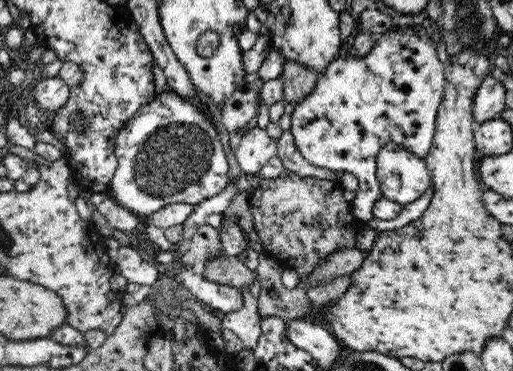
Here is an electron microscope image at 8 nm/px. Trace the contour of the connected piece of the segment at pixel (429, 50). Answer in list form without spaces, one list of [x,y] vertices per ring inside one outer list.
[[[422,25],[403,26],[399,27],[399,30],[391,29],[383,35],[374,36],[373,48],[371,48],[365,56],[359,56],[355,49],[349,46],[347,42],[341,42],[337,50],[337,55],[329,62],[329,66],[319,74],[316,84],[313,86],[313,90],[311,90],[303,100],[299,100],[299,102],[294,105],[294,109],[290,114],[291,125],[289,131],[291,131],[293,141],[295,141],[296,148],[301,152],[301,155],[314,166],[328,168],[328,170],[331,171],[341,171],[342,173],[349,172],[357,177],[359,188],[355,191],[355,197],[349,204],[352,216],[360,223],[368,222],[370,219],[374,218],[372,214],[374,208],[373,204],[382,197],[379,182],[376,178],[376,159],[379,149],[385,146],[385,144],[396,143],[401,145],[401,147],[405,147],[407,150],[411,150],[413,154],[423,160],[425,160],[429,153],[429,149],[431,149],[435,134],[435,120],[437,120],[437,114],[446,83],[446,78],[444,77],[444,62],[439,59],[436,52],[435,41],[430,37],[427,31],[425,31]]]

